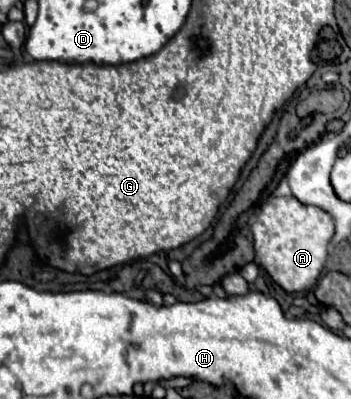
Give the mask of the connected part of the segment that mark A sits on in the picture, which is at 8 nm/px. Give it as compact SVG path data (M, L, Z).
M270 197L268 203L262 205L260 215L252 225L252 235L254 235L256 259L268 271L272 281L288 293L298 293L298 291L310 289L316 283L318 275L322 273L328 257L328 245L330 245L330 239L334 237L334 221L328 211L316 205L304 205L296 197Z

